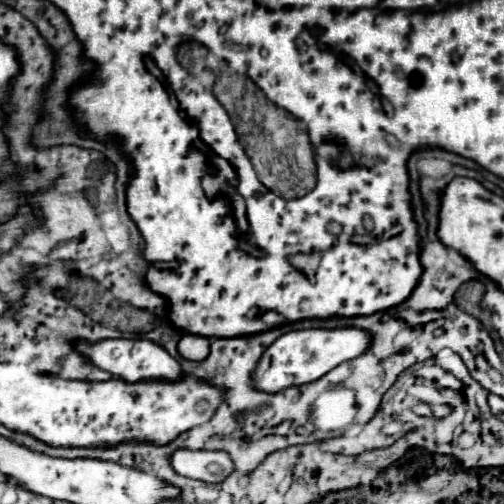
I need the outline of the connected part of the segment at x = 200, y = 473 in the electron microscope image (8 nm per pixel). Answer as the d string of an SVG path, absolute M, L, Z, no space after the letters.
M178 449L170 459L176 473L190 479L200 479L204 483L222 483L234 471L234 463L224 451Z

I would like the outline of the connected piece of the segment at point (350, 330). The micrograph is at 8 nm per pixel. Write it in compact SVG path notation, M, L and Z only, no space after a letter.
M354 327L290 331L278 337L264 351L252 375L252 387L264 393L280 393L288 387L300 387L300 385L318 381L322 375L332 371L336 365L362 355L368 349L368 343L370 343L370 335Z

